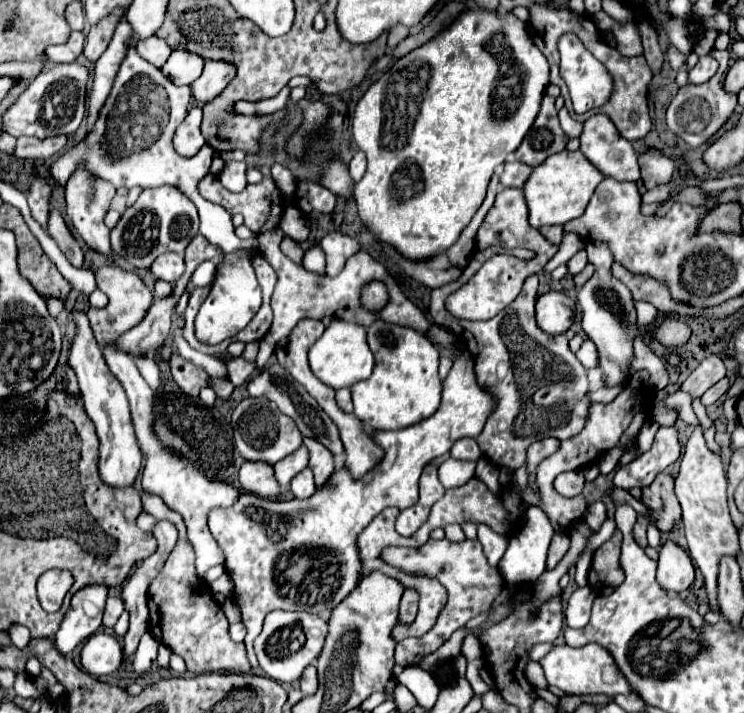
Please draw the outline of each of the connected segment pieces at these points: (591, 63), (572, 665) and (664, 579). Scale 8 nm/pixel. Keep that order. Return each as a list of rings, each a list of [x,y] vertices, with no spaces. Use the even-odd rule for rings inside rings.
[[[574,33],[560,35],[558,51],[560,51],[560,77],[564,79],[564,83],[570,89],[574,111],[586,113],[590,109],[602,107],[610,99],[610,93],[614,89],[612,75],[606,71],[606,67],[596,57],[588,55],[588,49],[582,45],[582,41],[578,37],[574,37]]]
[[[588,643],[582,645],[578,649],[568,647],[568,645],[554,645],[552,651],[540,659],[540,665],[544,669],[546,681],[554,687],[558,687],[560,691],[568,693],[568,695],[590,695],[590,693],[602,693],[602,695],[618,695],[618,693],[630,693],[630,685],[628,681],[624,681],[622,673],[616,669],[614,659],[610,657],[610,653],[600,647],[598,643]],[[604,667],[612,667],[614,669],[614,681],[606,683],[602,677],[602,669]]]
[[[664,541],[658,559],[656,581],[666,593],[682,593],[694,583],[694,563],[686,549]]]

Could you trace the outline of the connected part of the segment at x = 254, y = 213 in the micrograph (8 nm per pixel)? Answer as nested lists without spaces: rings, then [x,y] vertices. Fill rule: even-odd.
[[[208,175],[208,177],[204,177],[204,179],[200,181],[198,189],[200,189],[202,197],[206,197],[206,199],[212,201],[212,203],[218,203],[218,205],[226,207],[226,211],[228,211],[230,215],[240,213],[240,215],[244,217],[244,225],[246,225],[252,233],[256,233],[256,235],[258,235],[258,233],[266,233],[266,231],[274,231],[274,229],[278,227],[278,223],[280,223],[280,217],[282,217],[282,209],[284,209],[284,207],[282,207],[280,191],[278,191],[278,187],[276,187],[276,183],[274,183],[272,177],[264,177],[260,183],[248,183],[248,185],[244,187],[244,191],[232,193],[232,191],[224,189],[222,183],[220,183],[214,175]]]

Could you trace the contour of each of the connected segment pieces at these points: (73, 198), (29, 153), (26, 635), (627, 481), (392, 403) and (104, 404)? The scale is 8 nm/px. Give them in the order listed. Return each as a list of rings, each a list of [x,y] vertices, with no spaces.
[[[82,163],[76,167],[76,171],[72,173],[70,181],[66,183],[66,211],[70,215],[72,225],[76,227],[78,235],[92,249],[96,249],[98,253],[102,253],[106,257],[112,257],[112,249],[110,249],[110,239],[108,239],[110,229],[104,225],[104,215],[108,211],[108,205],[110,205],[114,193],[116,193],[116,189],[114,189],[112,183],[94,177]]]
[[[56,135],[46,141],[18,137],[14,157],[18,157],[18,159],[50,159],[50,157],[56,157],[64,149],[66,141],[68,141],[66,135]]]
[[[12,625],[10,627],[10,639],[18,649],[26,649],[26,645],[30,643],[30,631],[22,625]]]
[[[674,425],[660,427],[652,449],[634,459],[630,465],[620,467],[616,471],[614,485],[620,489],[630,489],[630,487],[642,489],[650,485],[658,473],[662,473],[666,467],[678,461],[680,455],[682,455],[682,445],[678,439],[678,429]]]
[[[376,319],[366,329],[370,351],[374,353],[374,371],[368,379],[352,385],[354,415],[366,429],[404,429],[428,419],[440,407],[442,379],[438,377],[438,349],[416,329],[384,323]]]
[[[82,309],[72,311],[72,319],[76,325],[76,335],[72,341],[68,365],[74,369],[74,373],[78,377],[86,415],[96,425],[96,433],[100,437],[100,477],[108,485],[128,487],[134,483],[134,479],[140,471],[142,453],[140,453],[140,447],[136,443],[126,393],[124,393],[120,381],[110,373],[110,369],[102,357],[102,349],[98,347],[94,335],[92,335],[86,311],[82,311]]]

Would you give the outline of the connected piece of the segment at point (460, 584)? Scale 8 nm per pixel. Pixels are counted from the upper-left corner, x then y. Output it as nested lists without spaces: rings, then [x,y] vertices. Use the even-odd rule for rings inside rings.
[[[428,541],[420,549],[408,549],[408,547],[390,547],[384,553],[384,559],[390,565],[396,565],[400,569],[408,569],[414,573],[426,573],[430,577],[436,577],[446,589],[448,589],[448,603],[442,611],[442,617],[436,621],[434,629],[430,629],[422,637],[410,637],[396,645],[395,663],[402,667],[410,667],[420,663],[426,655],[434,653],[456,629],[464,627],[470,619],[478,617],[480,613],[488,611],[494,603],[494,599],[502,593],[504,579],[496,567],[490,567],[480,541],[464,541],[464,543],[452,543],[452,541]]]

